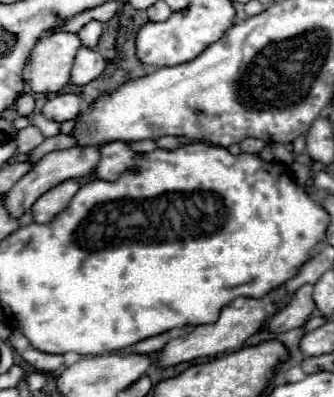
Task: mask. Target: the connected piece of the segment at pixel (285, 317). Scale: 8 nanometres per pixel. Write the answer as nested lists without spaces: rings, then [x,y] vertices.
[[[302,285],[292,297],[292,301],[288,303],[288,307],[280,309],[274,317],[268,319],[266,329],[270,333],[282,333],[282,331],[302,327],[310,317],[310,313],[316,309],[312,301],[312,289],[314,289],[312,285]]]

